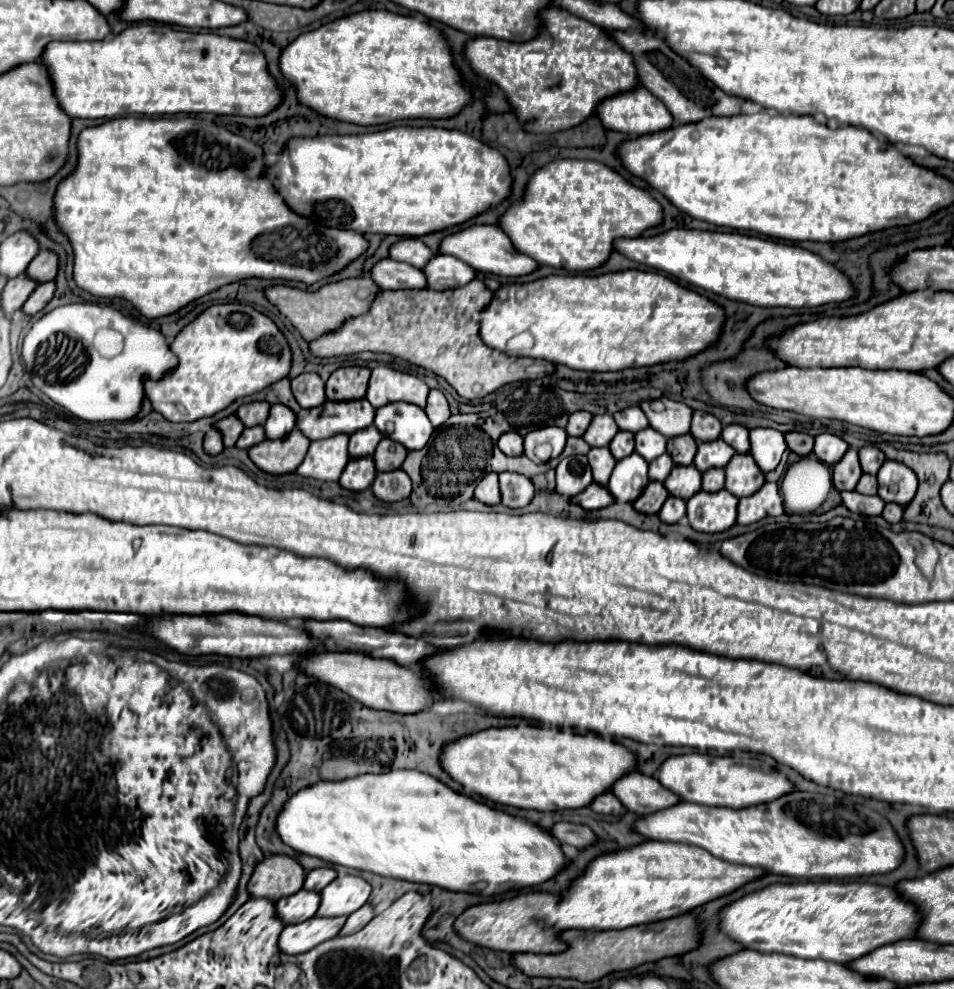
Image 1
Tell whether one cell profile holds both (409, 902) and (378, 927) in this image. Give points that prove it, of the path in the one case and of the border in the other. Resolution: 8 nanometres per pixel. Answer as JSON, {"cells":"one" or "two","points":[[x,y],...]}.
{"cells":"one","points":[[390,920]]}

